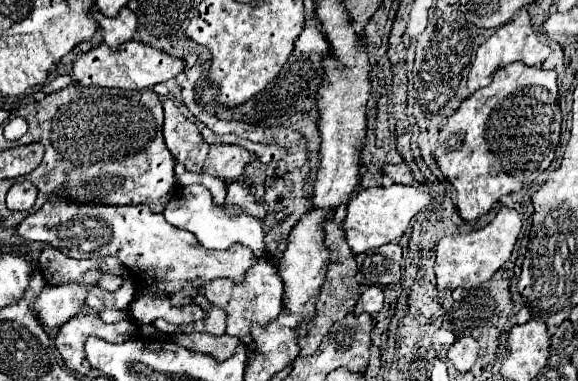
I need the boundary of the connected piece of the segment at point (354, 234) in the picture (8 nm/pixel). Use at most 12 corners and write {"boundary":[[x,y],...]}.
{"boundary":[[405,184],[361,190],[347,206],[355,254],[397,242],[431,196]]}

